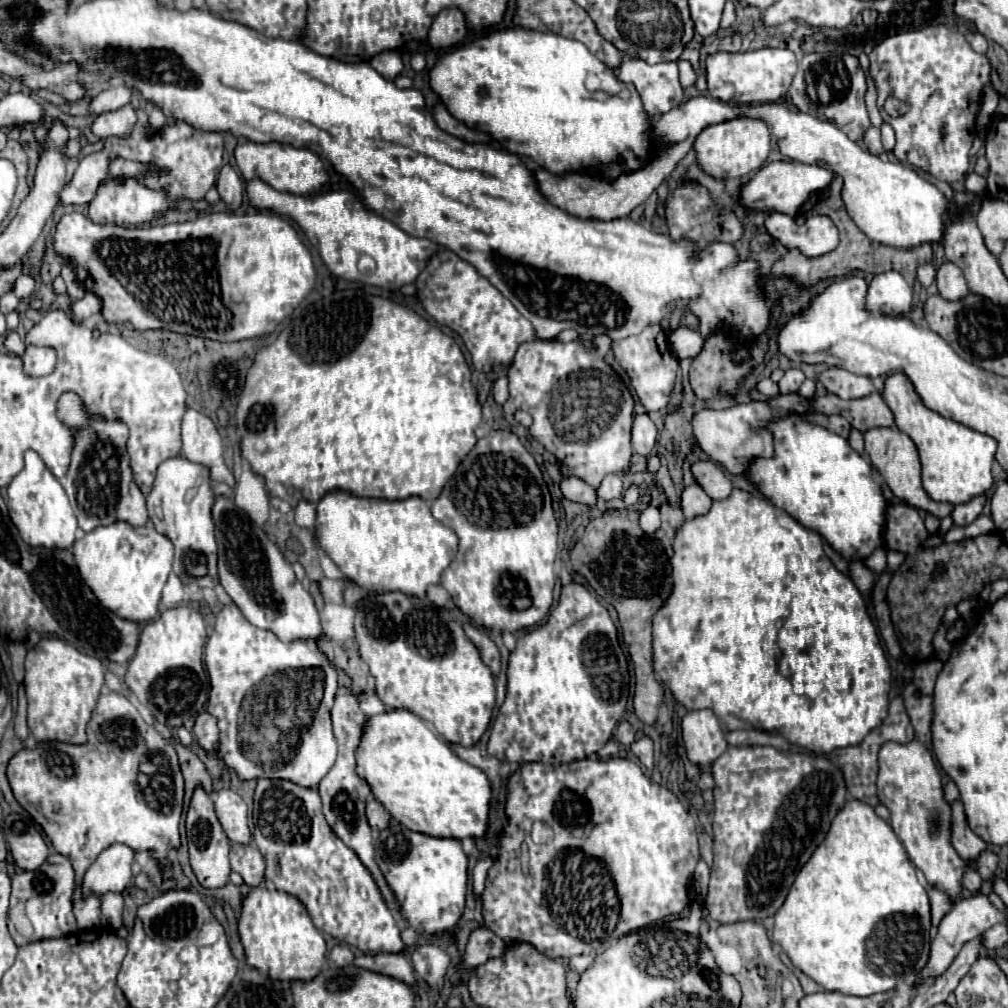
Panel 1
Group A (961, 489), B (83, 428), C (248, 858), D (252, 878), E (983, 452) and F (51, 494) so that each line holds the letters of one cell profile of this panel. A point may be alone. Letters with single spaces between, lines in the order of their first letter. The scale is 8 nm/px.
A E
B
C D
F

